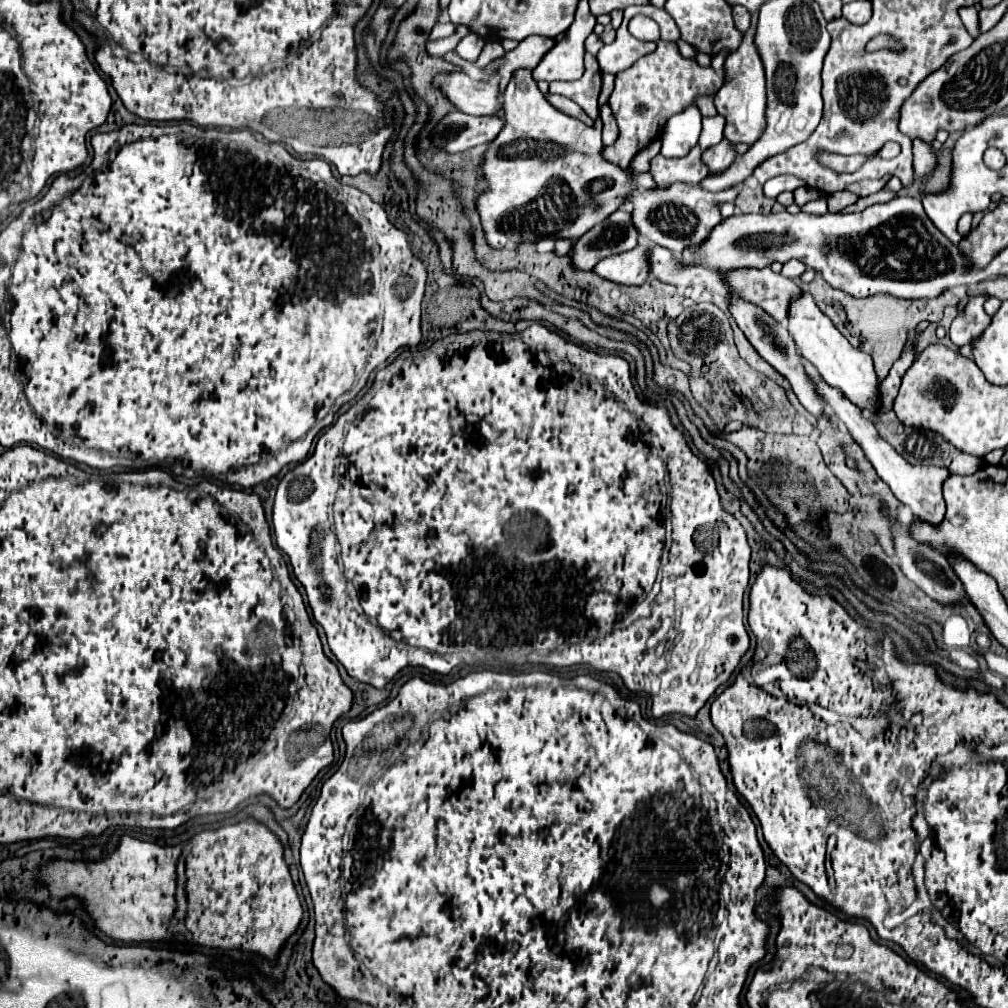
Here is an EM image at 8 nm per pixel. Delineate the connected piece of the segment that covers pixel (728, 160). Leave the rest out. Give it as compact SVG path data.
M725 137L703 153L703 161L709 165L711 171L723 171L735 161L735 157L737 157L737 151L733 149L733 143Z

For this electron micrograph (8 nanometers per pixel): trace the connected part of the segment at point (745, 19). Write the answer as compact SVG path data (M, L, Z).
M733 7L733 21L735 21L735 27L745 33L749 29L749 11L745 11L745 7Z

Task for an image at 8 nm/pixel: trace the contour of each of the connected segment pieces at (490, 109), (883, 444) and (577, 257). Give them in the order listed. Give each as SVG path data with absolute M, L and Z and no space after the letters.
M467 73L437 75L433 83L463 113L469 113L469 115L499 115L501 113L499 87L491 87L483 81L475 81Z
M813 375L813 383L817 383L817 391L821 391L821 395L825 395L825 403L829 403L829 407L833 407L833 413L845 423L845 427L849 429L855 443L859 443L865 457L875 467L877 475L889 485L893 495L903 505L911 507L915 519L937 527L937 523L941 523L943 517L945 517L945 499L943 499L941 487L943 487L943 481L947 479L949 471L945 467L909 465L901 455L897 455L897 451L893 451L893 447L887 441L883 441L879 437L879 433L877 433L873 421L869 419L869 415L865 415L863 411L857 411L857 407L853 407L851 403L845 403L845 399L841 399L841 395L837 395L837 391L833 391L833 387L825 387L825 383L821 383L821 379L817 375Z
M627 203L619 211L615 211L609 219L605 219L605 223L599 223L597 227L593 227L575 241L573 265L577 269L589 271L601 259L613 253L633 249L635 245L637 245L637 229L631 221L631 205Z

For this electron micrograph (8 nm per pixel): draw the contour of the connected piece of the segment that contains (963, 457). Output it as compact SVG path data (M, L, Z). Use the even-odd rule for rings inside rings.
M959 451L959 453L953 457L949 471L951 471L951 473L957 473L957 475L973 475L983 463L985 463L983 457L975 457L975 455L969 455L969 453Z

